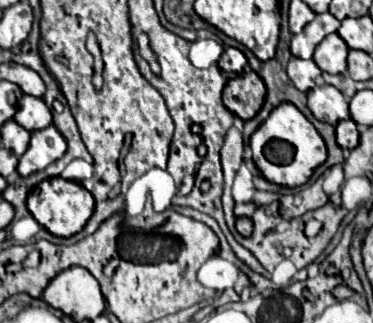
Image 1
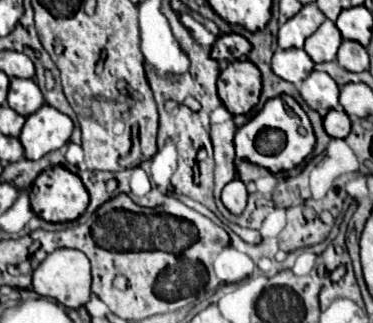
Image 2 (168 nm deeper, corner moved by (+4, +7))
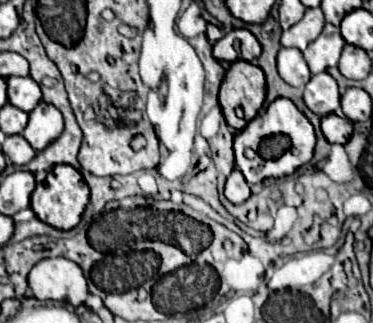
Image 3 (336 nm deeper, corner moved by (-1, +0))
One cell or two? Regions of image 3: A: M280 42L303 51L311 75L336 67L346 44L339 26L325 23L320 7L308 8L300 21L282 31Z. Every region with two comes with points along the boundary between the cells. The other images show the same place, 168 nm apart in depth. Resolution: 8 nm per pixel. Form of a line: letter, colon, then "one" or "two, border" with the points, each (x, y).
A: two, border (325, 23), (321, 32), (305, 48), (305, 51)

